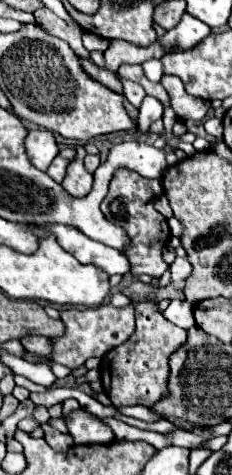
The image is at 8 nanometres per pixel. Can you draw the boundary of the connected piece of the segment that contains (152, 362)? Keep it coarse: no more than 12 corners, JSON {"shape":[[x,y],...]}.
{"shape":[[154,302],[136,304],[136,332],[100,362],[114,406],[166,394],[168,358],[186,342]]}

